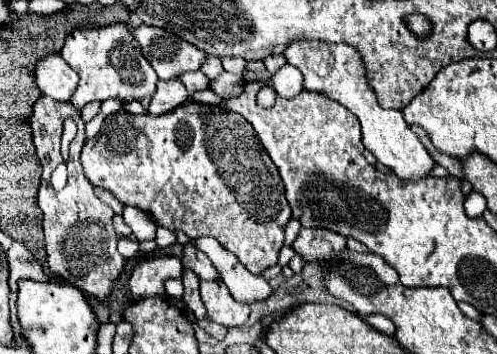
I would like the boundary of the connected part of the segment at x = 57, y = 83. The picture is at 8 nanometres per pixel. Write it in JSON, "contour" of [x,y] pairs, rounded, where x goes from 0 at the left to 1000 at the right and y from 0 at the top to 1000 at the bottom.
{"contour":[[[101,150],[72,178],[72,240],[85,268],[113,285],[141,285],[141,268],[157,240],[157,212],[121,155]]]}

